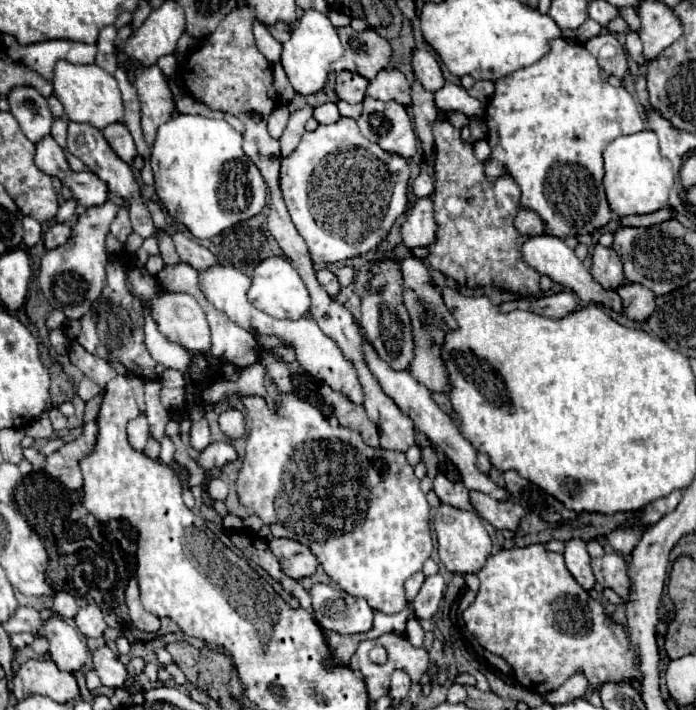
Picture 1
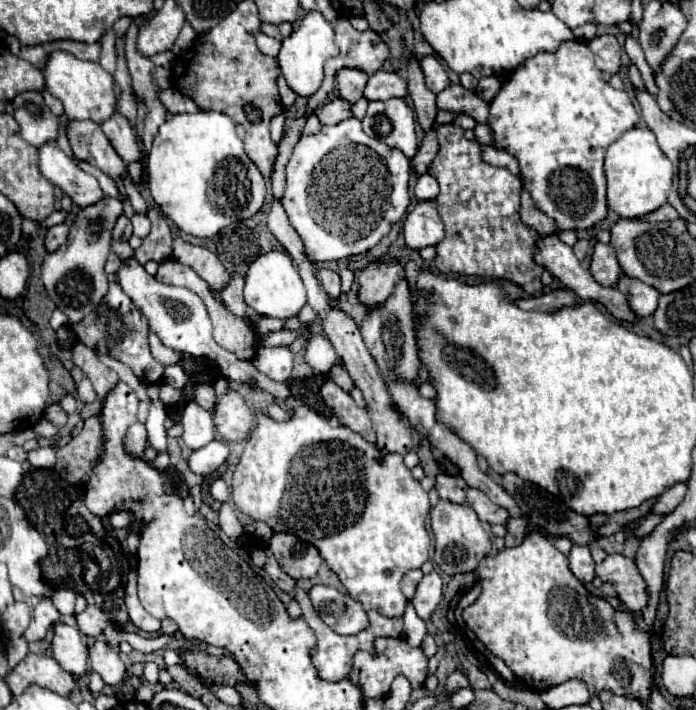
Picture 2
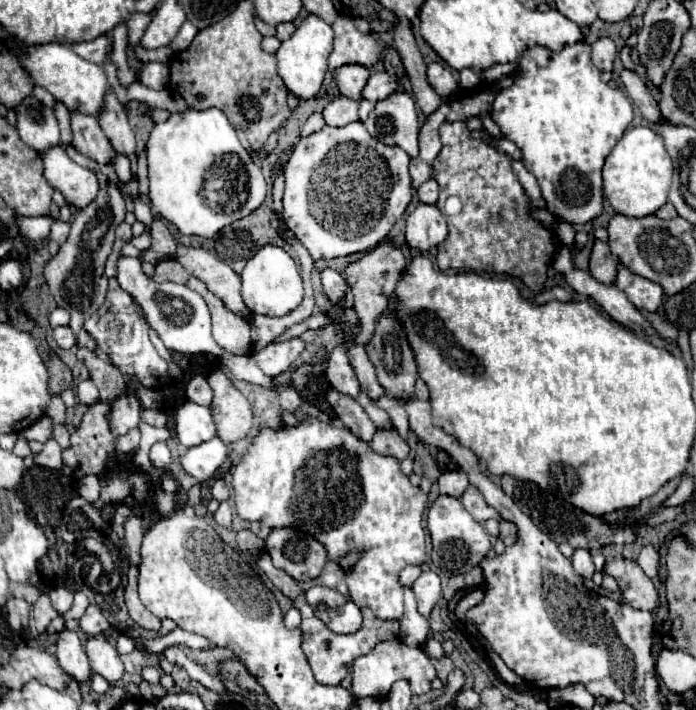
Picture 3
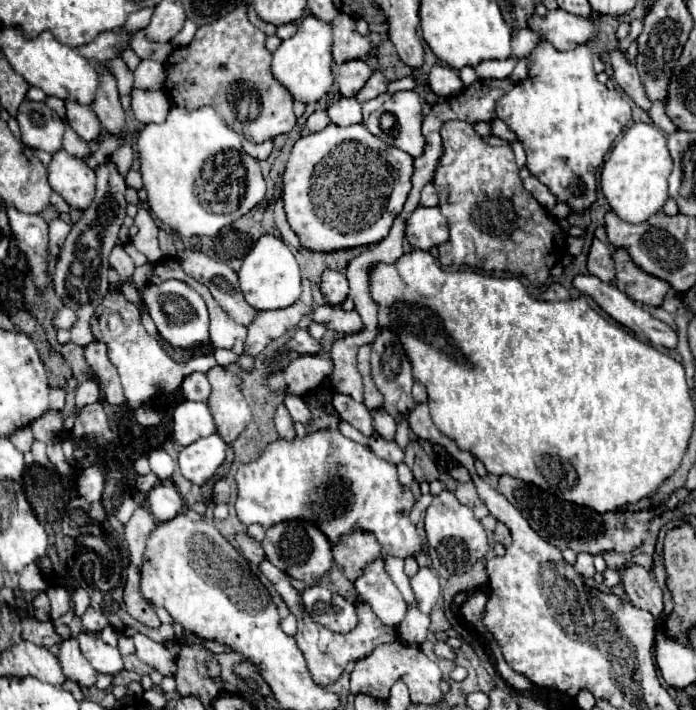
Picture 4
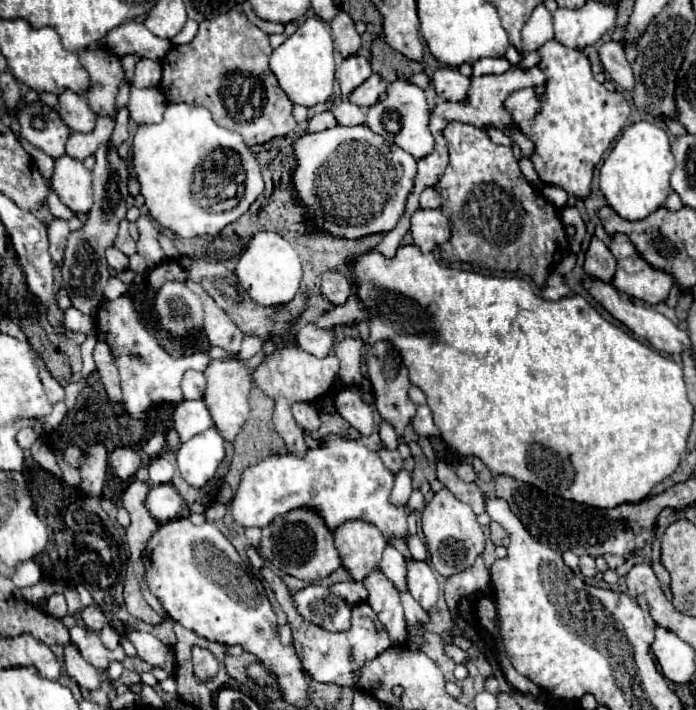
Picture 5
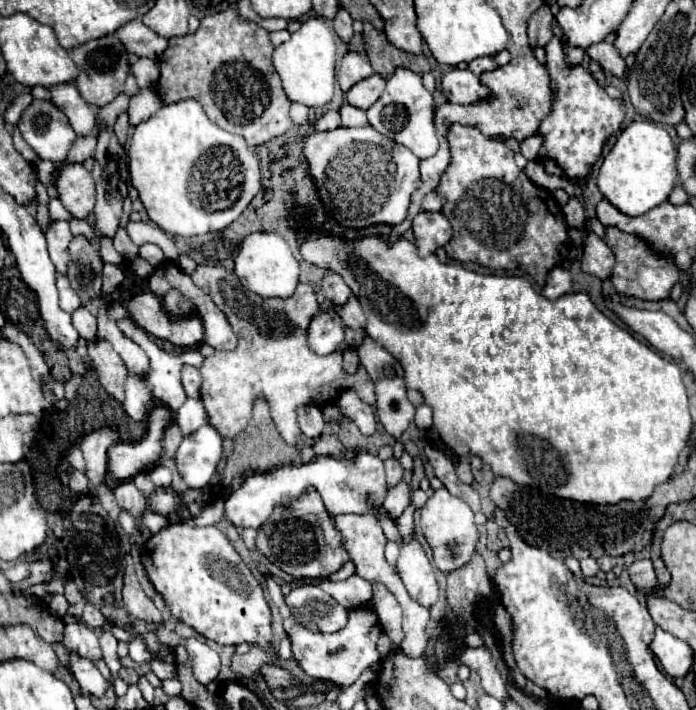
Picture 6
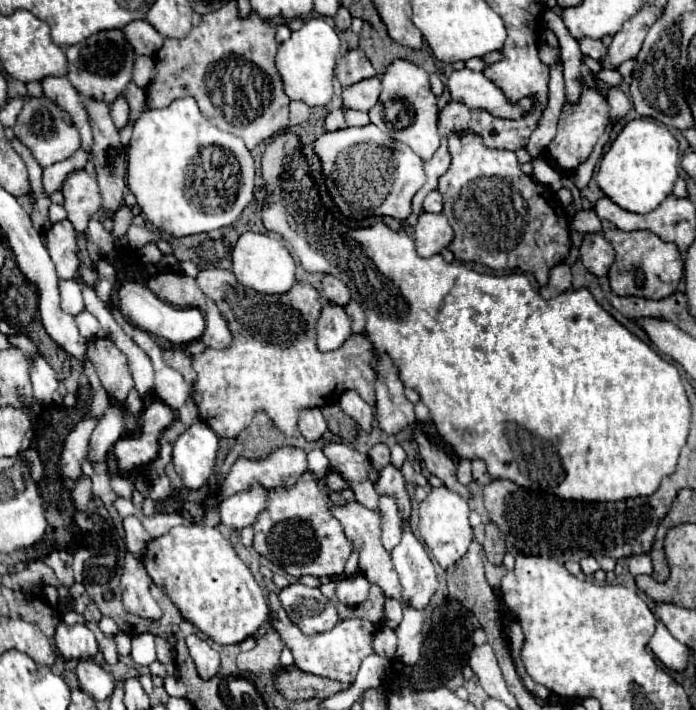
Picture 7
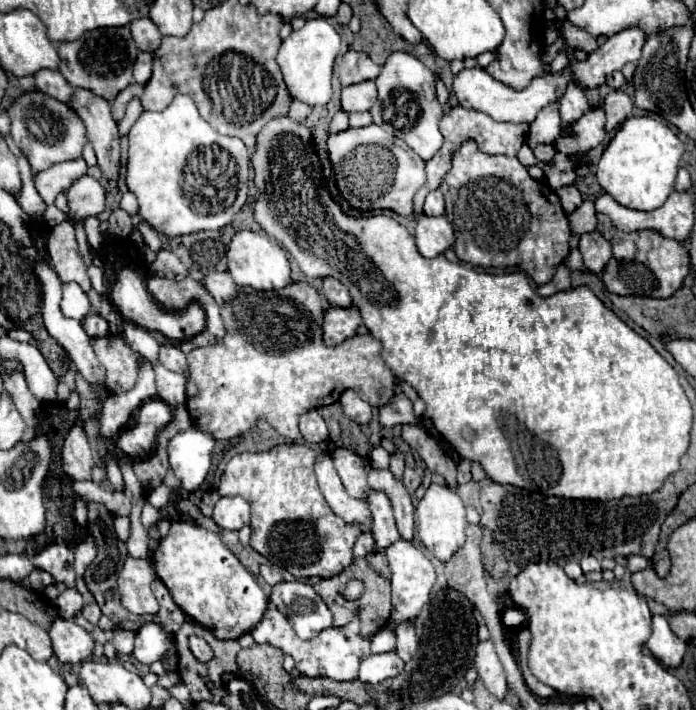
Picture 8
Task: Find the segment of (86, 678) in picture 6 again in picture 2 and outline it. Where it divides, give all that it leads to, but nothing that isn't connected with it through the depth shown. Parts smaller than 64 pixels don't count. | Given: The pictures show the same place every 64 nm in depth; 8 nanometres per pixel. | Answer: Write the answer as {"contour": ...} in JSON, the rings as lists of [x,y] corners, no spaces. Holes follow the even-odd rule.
{"contour":[[[68,624],[52,626],[52,656],[72,676],[82,676],[88,670],[88,646],[82,642],[78,628]]]}

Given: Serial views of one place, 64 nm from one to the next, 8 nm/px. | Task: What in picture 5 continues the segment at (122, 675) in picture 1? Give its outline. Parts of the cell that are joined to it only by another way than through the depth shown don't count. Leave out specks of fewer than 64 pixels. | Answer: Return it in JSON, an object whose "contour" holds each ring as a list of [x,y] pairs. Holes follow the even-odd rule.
{"contour":[[[84,626],[70,628],[70,640],[72,640],[72,644],[78,646],[80,654],[98,670],[106,670],[112,662],[116,662],[116,660],[122,662],[126,656],[120,646],[116,650],[108,650],[100,642],[98,634],[94,634],[92,630],[86,630]]]}

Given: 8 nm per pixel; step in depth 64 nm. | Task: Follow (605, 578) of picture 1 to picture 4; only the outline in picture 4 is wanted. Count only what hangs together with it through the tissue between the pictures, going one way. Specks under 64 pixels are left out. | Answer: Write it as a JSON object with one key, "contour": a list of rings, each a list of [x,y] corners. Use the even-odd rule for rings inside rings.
{"contour":[[[628,566],[618,570],[624,584],[626,596],[636,608],[646,608],[650,614],[658,616],[662,612],[662,592],[654,580],[654,574],[642,566]]]}

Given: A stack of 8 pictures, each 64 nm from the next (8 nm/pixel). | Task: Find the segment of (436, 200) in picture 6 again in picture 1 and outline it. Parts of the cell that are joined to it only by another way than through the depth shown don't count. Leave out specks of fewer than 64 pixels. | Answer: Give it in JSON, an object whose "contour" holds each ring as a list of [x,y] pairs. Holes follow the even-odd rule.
{"contour":[[[422,170],[416,180],[412,182],[412,192],[422,198],[422,196],[430,196],[434,192],[434,178],[428,174],[428,170]]]}

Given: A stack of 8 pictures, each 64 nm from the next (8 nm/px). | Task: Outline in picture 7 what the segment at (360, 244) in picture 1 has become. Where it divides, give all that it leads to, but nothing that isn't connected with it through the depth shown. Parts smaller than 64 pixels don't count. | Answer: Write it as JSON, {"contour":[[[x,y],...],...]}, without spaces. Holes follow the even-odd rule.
{"contour":[[[374,124],[324,132],[314,140],[314,152],[320,158],[330,198],[334,200],[338,212],[354,222],[372,216],[406,220],[410,216],[412,196],[426,182],[422,158],[416,156],[406,144],[392,140]]]}

